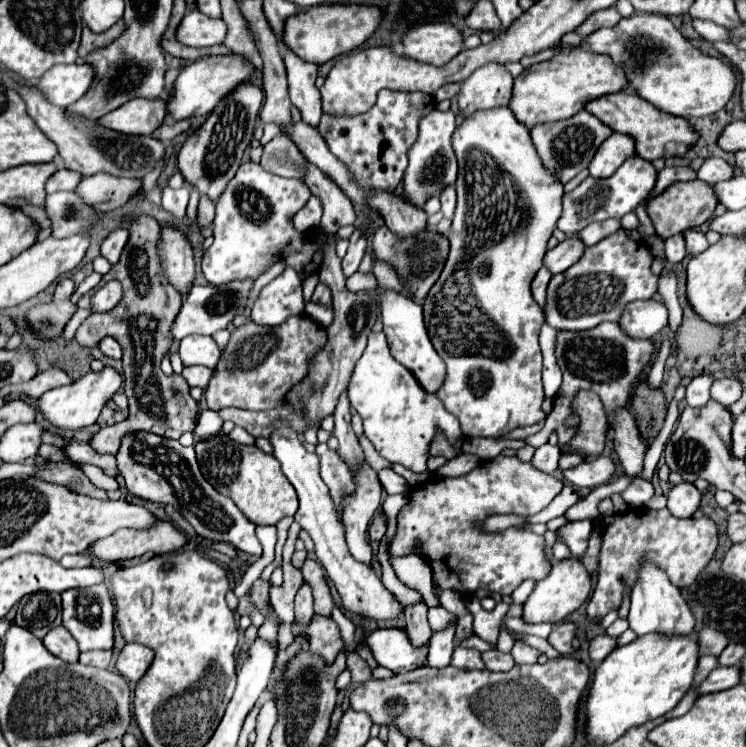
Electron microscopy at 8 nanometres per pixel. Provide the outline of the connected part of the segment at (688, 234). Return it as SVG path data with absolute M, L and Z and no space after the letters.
M688 229L682 233L684 235L684 241L686 241L686 251L690 255L698 255L702 253L706 247L710 247L710 243L706 241L706 235L696 231L696 229Z

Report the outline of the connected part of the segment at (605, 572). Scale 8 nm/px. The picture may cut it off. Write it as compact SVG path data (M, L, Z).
M668 509L660 511L628 511L616 513L614 521L604 527L602 549L598 557L598 581L588 601L586 615L590 623L598 623L604 615L618 609L624 601L624 591L632 589L638 581L642 563L654 563L668 579L684 589L692 585L698 573L708 565L718 547L716 523L708 517L678 519Z

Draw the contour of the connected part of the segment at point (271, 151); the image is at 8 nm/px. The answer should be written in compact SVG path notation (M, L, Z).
M276 135L270 143L264 145L264 155L260 159L260 165L280 177L304 177L304 159L298 153L296 145L288 143L288 137Z

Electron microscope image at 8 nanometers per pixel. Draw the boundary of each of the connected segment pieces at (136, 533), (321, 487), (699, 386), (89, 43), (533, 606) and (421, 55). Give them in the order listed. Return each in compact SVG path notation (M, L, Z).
M156 517L152 527L120 529L116 533L112 533L110 537L94 541L88 549L88 553L98 557L100 561L112 563L112 561L120 561L120 559L140 557L148 551L152 551L154 555L170 553L182 545L186 545L184 533L178 531L172 525L172 521Z
M278 427L276 435L270 439L274 447L274 457L282 463L282 473L286 479L292 483L292 487L298 493L300 507L294 515L294 519L310 533L314 545L316 545L316 557L326 569L328 579L334 583L336 591L340 593L340 605L348 613L356 613L362 617L374 617L374 619L394 619L398 617L402 605L396 601L396 597L382 585L374 569L364 567L364 563L356 563L352 555L348 553L346 541L344 541L344 527L336 517L334 503L328 495L328 487L320 479L318 473L318 457L314 453L308 453L302 447L300 437L288 429L288 427Z
M708 375L694 377L694 379L686 385L686 397L684 397L686 405L690 405L690 407L704 407L704 405L708 403L708 399L710 399L708 387L712 385L712 381L714 381L714 379L708 377Z
M120 19L118 23L114 23L110 29L102 31L102 33L94 33L88 27L82 31L82 45L80 45L80 57L86 57L90 51L102 49L106 45L110 45L114 39L120 37L120 33L124 31L124 21Z
M566 559L564 563L552 563L552 571L548 579L538 581L530 597L524 601L522 619L524 623L530 623L530 625L536 625L542 621L558 625L560 621L564 621L564 617L568 617L586 601L586 597L590 595L590 589L592 589L590 575L586 567L580 563L580 559Z
M424 23L402 37L404 57L444 65L462 51L462 33L450 23Z

